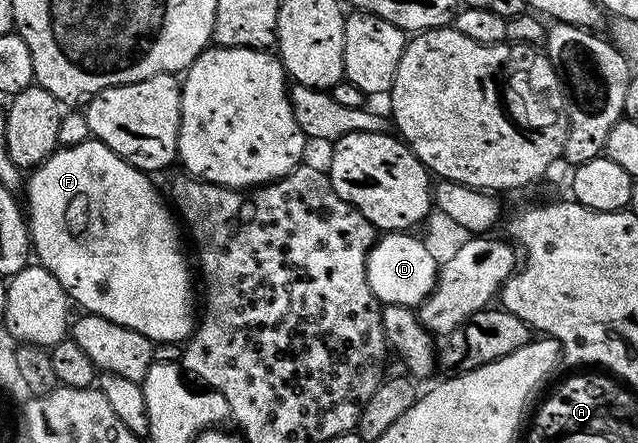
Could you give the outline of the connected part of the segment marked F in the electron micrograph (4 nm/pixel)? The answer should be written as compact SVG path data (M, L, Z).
M87 140L75 146L63 146L48 155L43 162L29 171L24 182L26 190L26 202L24 198L24 213L30 227L30 244L33 257L37 265L43 266L66 290L71 303L87 314L104 316L104 320L112 320L116 324L124 324L124 328L136 328L136 332L144 332L156 344L162 342L185 343L186 339L194 333L196 325L196 294L190 291L190 270L186 267L186 258L182 255L182 238L179 223L172 213L171 207L158 195L156 187L150 183L151 175L145 170L137 170L130 162L126 162L112 148L108 148L103 142Z

